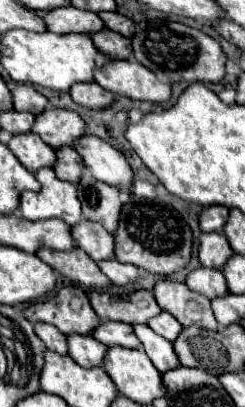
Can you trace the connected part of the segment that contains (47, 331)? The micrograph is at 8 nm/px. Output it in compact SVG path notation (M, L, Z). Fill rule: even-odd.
M35 323L35 333L43 339L49 351L55 351L59 355L67 353L67 337L57 327L47 323Z

